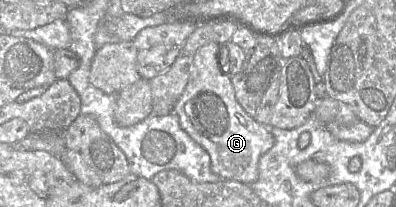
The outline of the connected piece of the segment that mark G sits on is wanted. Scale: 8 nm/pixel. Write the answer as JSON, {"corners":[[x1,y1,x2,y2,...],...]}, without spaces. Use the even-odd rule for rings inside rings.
{"corners":[[208,43,196,52,187,85,173,112,178,115,182,129,209,154,214,174,223,180,235,180,251,185,258,179,260,157,272,148,275,140,270,128,257,122,236,100,231,77,223,73,220,67,220,49,220,44]]}

